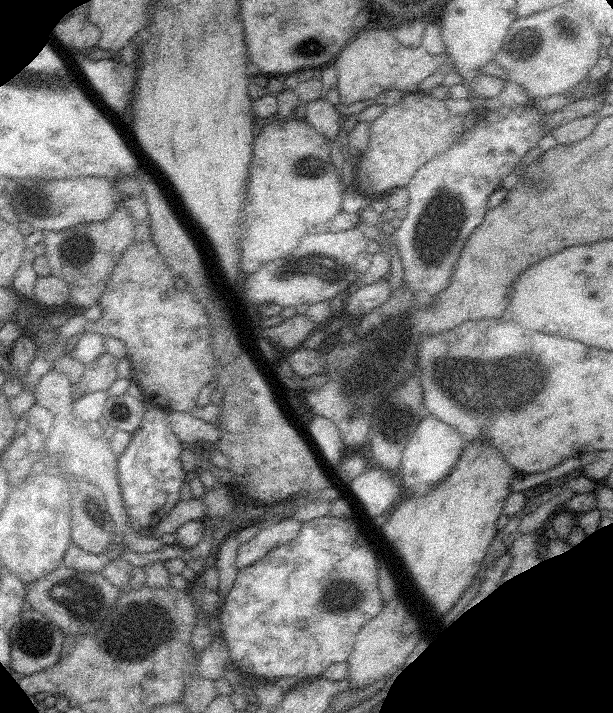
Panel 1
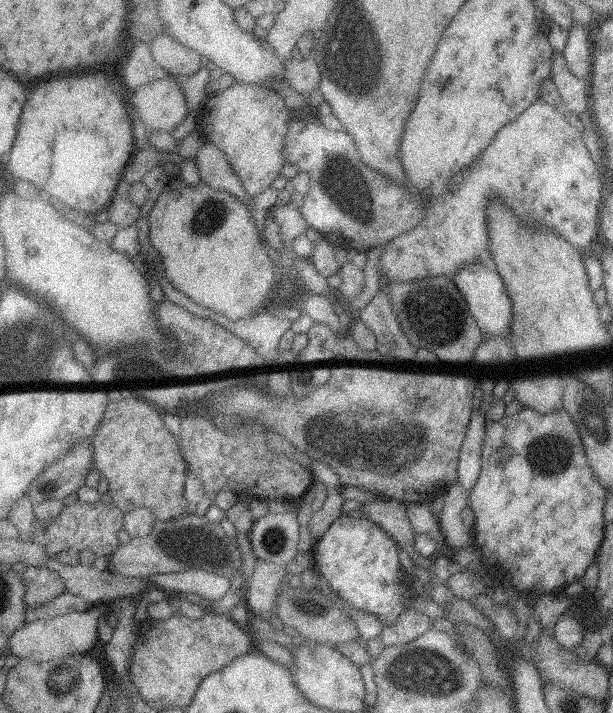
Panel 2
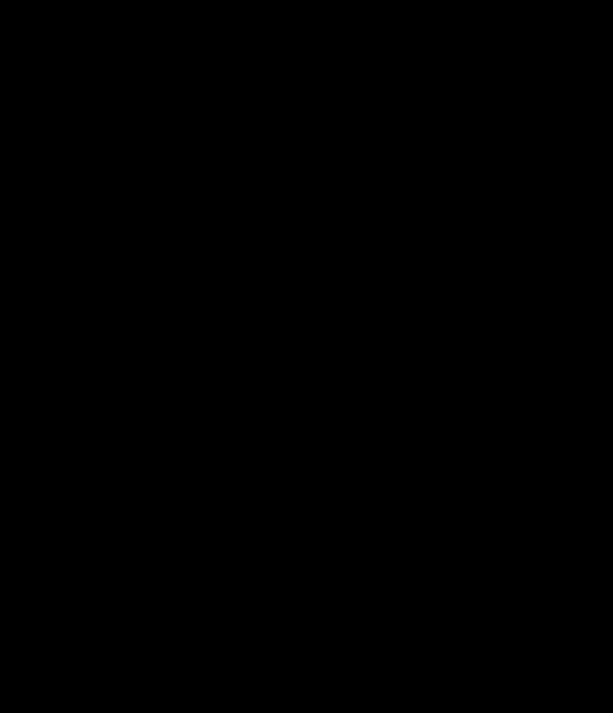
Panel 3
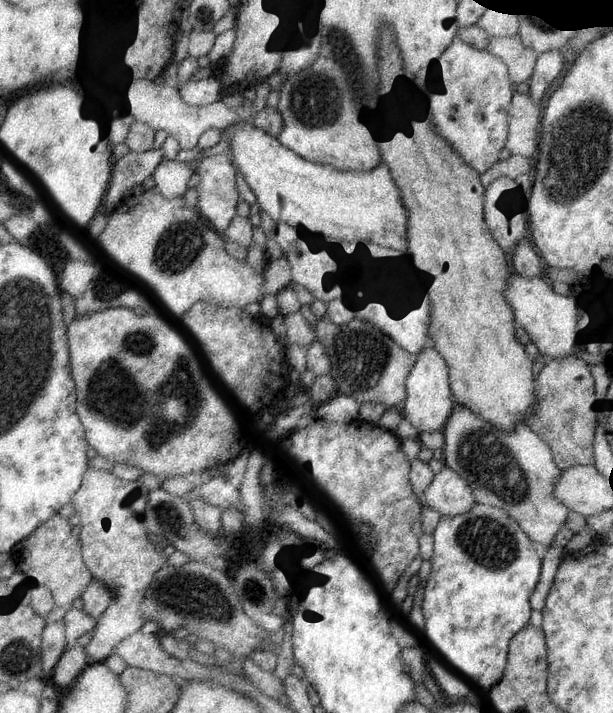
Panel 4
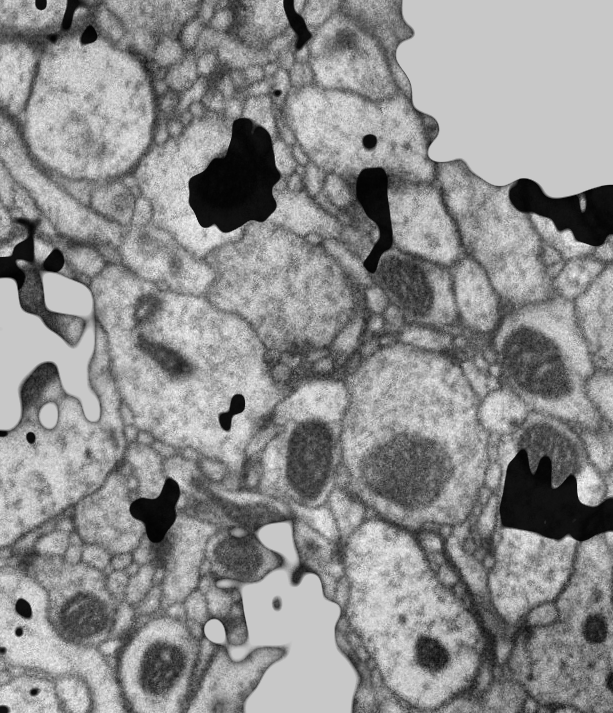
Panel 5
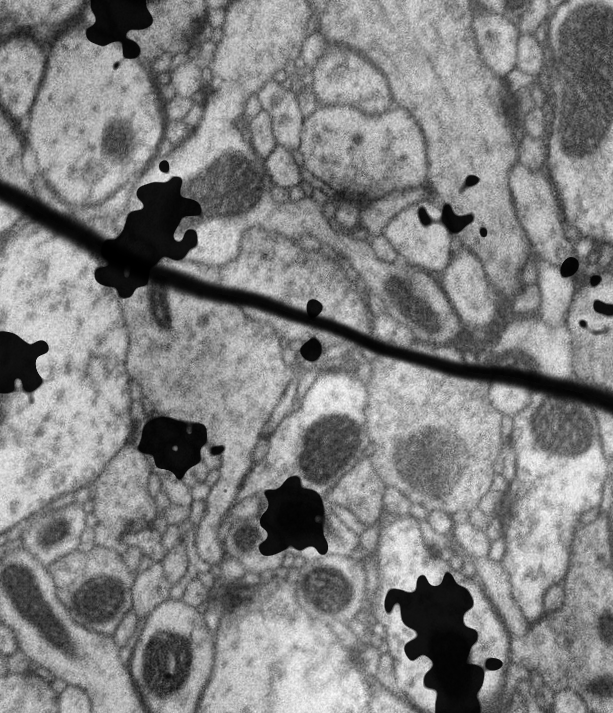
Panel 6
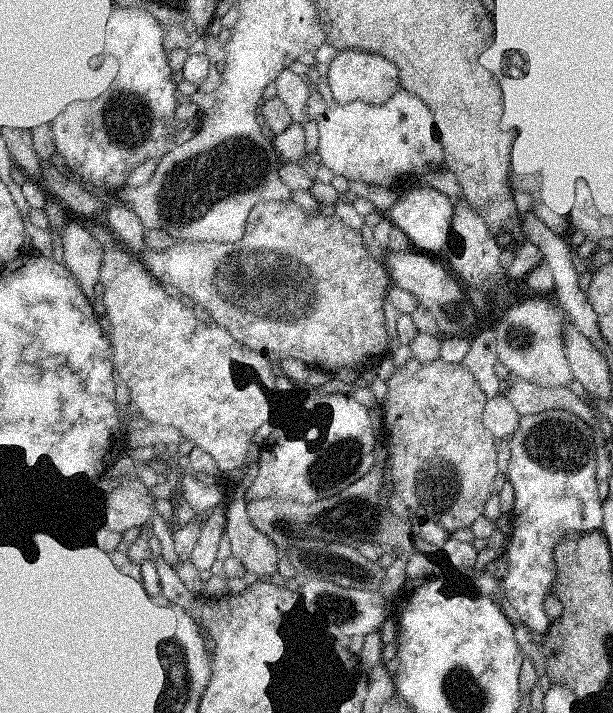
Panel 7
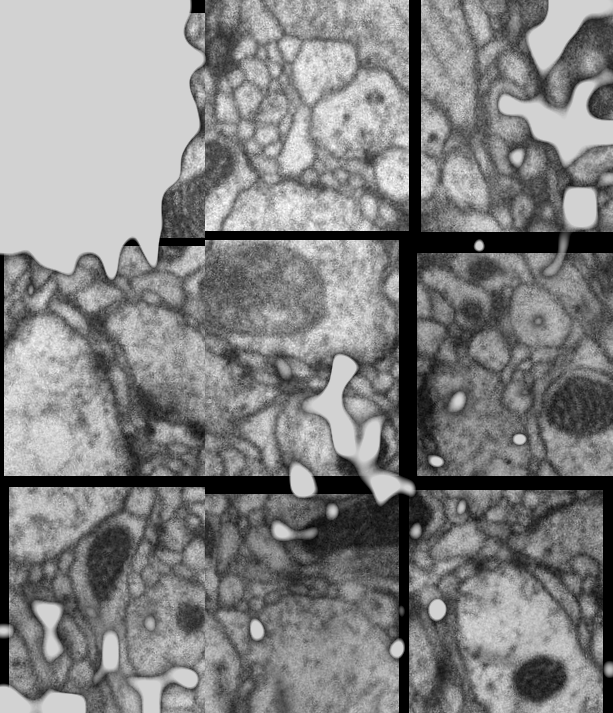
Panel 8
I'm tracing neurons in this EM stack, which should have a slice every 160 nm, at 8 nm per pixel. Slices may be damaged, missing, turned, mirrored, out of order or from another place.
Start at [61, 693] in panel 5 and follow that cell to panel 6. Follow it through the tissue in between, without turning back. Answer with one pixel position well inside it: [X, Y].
[77, 710]

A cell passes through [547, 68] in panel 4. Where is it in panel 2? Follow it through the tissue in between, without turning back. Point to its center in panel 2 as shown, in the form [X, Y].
[577, 51]

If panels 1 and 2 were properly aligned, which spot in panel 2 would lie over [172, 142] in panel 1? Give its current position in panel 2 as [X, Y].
[95, 324]

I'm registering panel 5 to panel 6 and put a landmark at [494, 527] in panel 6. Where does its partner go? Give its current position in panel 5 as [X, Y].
[488, 543]

